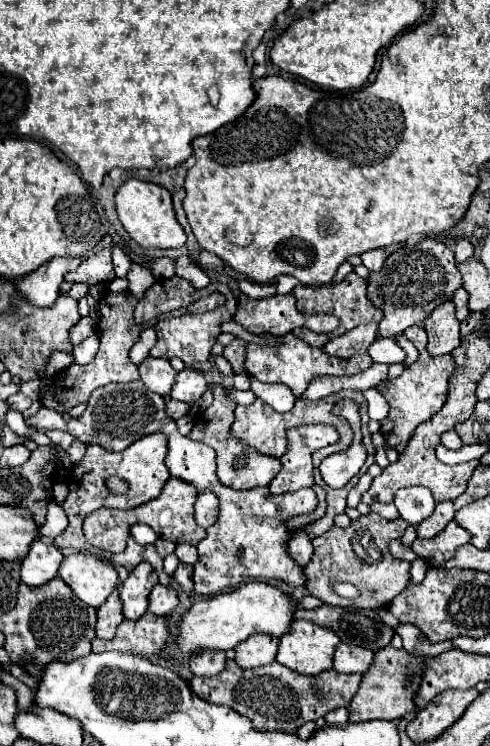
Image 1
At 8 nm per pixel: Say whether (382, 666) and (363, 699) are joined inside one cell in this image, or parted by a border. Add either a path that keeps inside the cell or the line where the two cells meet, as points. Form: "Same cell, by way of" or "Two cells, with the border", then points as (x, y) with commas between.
Same cell, by way of (365, 690)

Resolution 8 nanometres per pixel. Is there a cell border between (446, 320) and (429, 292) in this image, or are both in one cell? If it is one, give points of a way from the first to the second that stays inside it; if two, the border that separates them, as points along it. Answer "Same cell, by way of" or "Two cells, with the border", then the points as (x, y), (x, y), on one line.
Two cells, with the border (423, 325), (423, 323), (428, 319), (428, 316), (431, 316), (431, 313), (437, 307), (439, 307), (440, 304), (443, 304), (448, 300), (452, 300)

